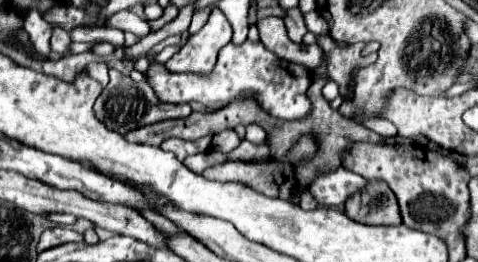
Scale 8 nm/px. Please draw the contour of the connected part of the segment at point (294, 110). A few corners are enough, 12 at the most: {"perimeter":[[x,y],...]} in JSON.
{"perimeter":[[262,41],[228,43],[210,73],[172,73],[148,55],[162,103],[252,99],[276,119],[312,111],[306,65]]}

